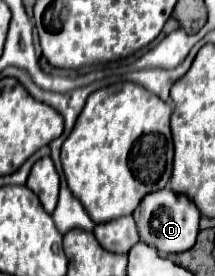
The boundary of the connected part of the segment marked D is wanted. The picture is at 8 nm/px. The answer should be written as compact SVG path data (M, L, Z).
M171 188L157 190L155 194L145 196L145 200L139 204L139 208L133 212L133 218L137 222L137 230L141 236L141 242L157 248L163 254L171 252L185 252L193 248L199 232L199 210L187 196L175 194Z

